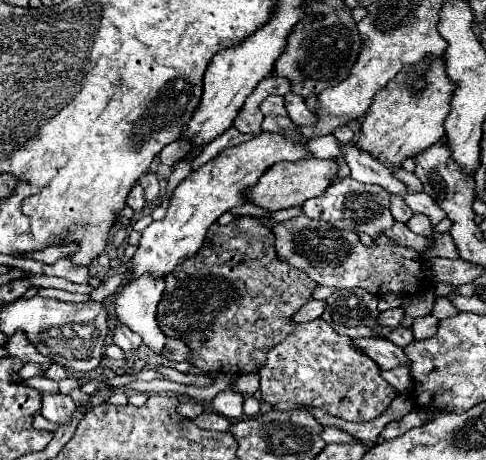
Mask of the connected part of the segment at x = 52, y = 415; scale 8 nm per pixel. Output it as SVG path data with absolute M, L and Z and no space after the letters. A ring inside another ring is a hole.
M42 393L42 415L52 423L68 423L76 403L70 395L62 393Z

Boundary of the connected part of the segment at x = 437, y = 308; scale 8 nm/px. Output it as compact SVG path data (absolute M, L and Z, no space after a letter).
M436 297L434 307L432 307L432 315L434 315L436 319L448 319L448 317L454 317L454 315L458 315L458 313L460 313L460 311L452 305L450 299L446 299L446 297Z

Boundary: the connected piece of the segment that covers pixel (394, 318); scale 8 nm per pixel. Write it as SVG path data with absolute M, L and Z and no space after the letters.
M388 309L384 313L380 313L380 327L390 327L396 329L396 325L404 319L404 311L402 309Z

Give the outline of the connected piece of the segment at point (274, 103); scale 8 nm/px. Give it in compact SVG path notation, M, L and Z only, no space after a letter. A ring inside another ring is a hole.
M270 95L264 99L264 103L260 105L260 111L264 115L286 115L284 109L284 99L280 95Z

